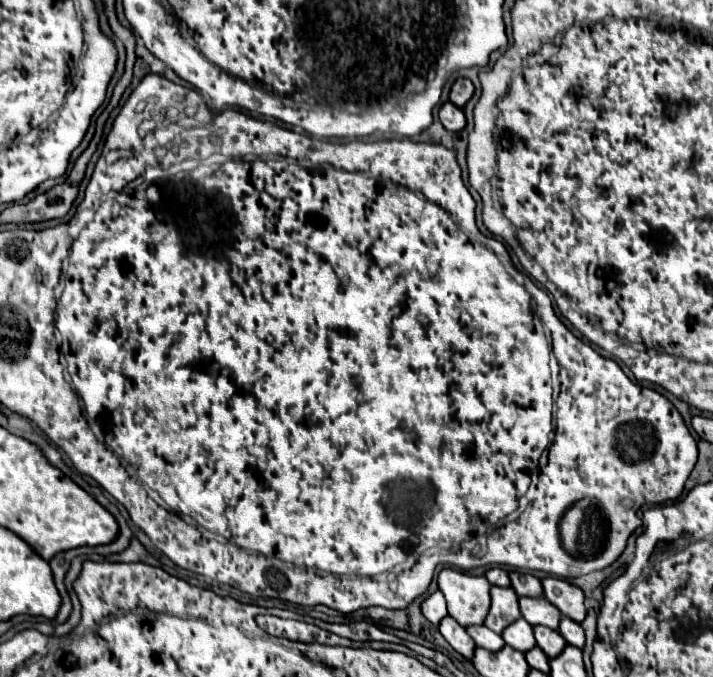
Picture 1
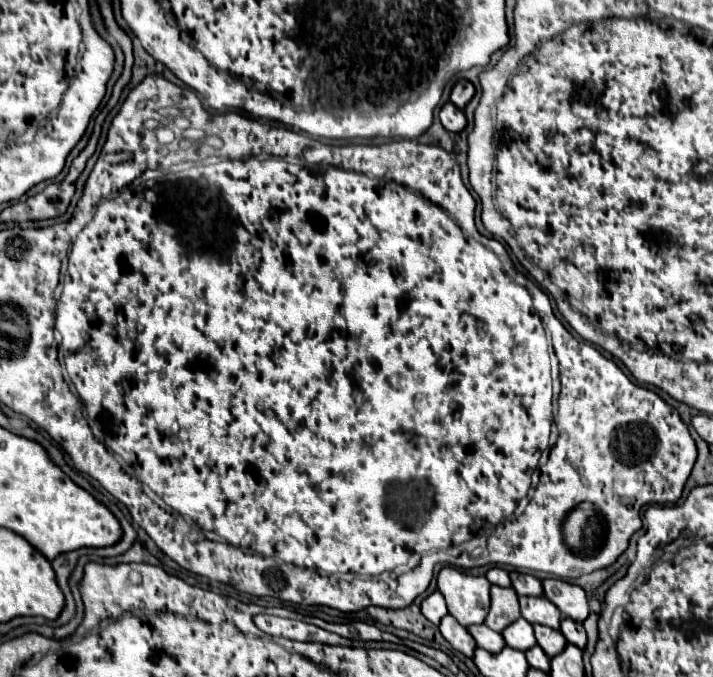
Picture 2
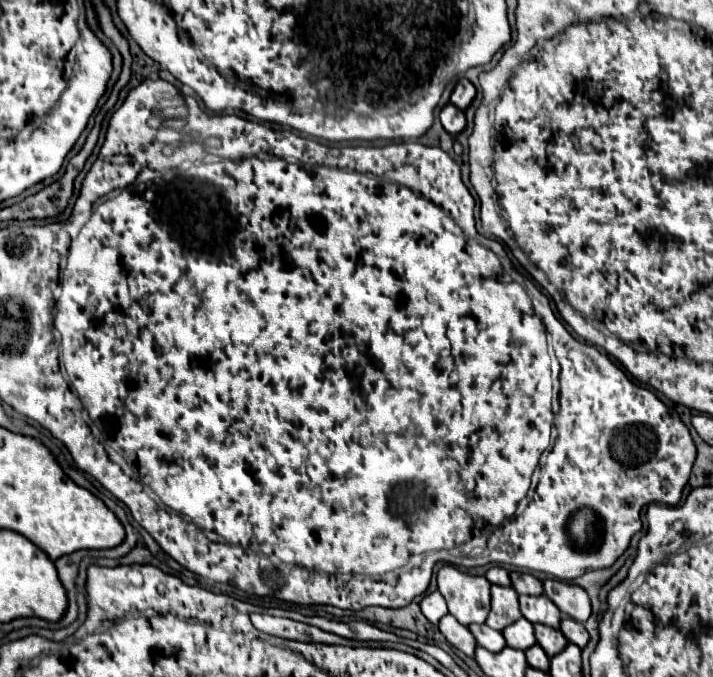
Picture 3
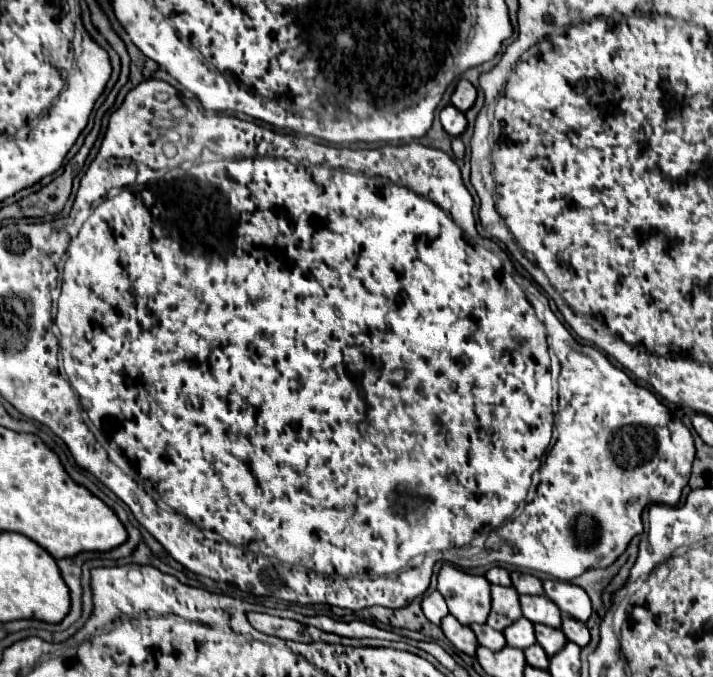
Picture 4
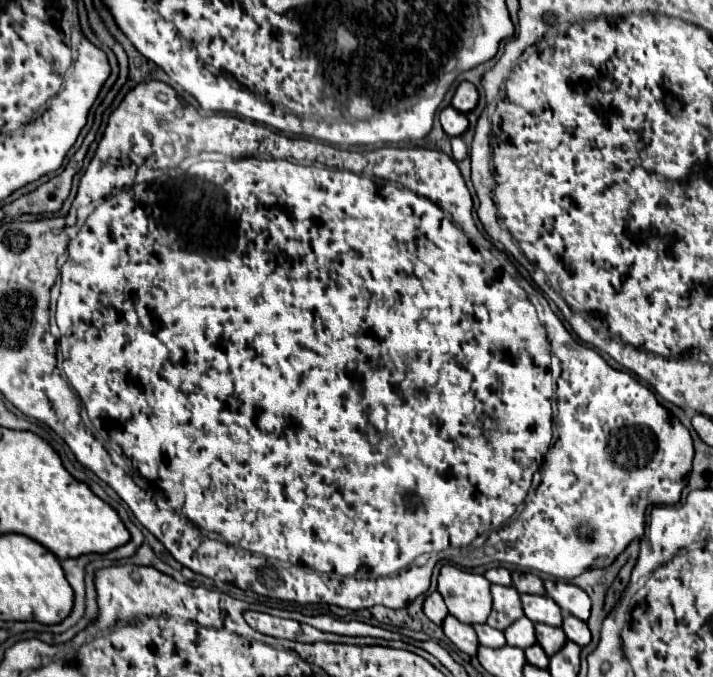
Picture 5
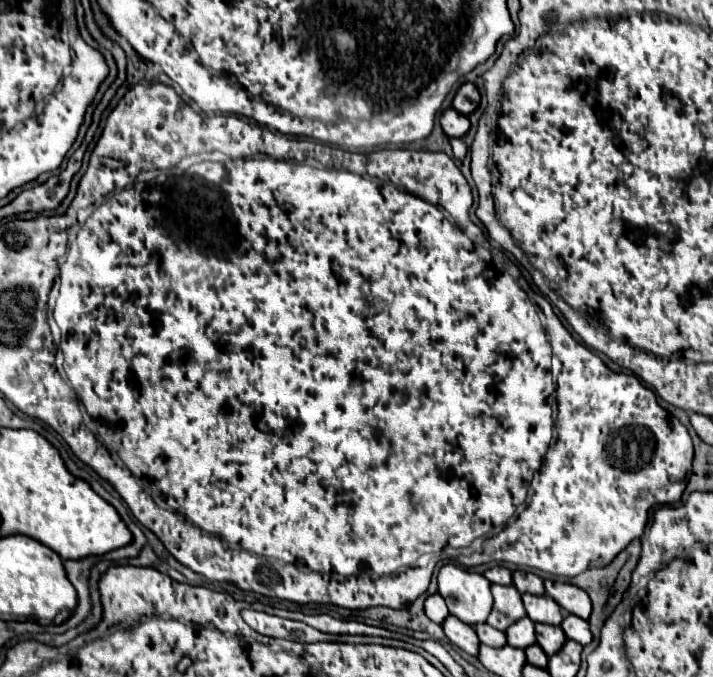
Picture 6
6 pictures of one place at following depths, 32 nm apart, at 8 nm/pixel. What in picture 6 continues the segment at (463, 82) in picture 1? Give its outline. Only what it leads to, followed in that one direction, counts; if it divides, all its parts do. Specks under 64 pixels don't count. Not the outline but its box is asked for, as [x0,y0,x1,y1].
[452,82,480,114]

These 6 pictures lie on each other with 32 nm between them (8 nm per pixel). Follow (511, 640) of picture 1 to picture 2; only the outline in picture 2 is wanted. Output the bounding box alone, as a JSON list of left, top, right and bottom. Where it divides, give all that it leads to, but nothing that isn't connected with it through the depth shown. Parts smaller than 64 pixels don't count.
[502,618,536,652]

